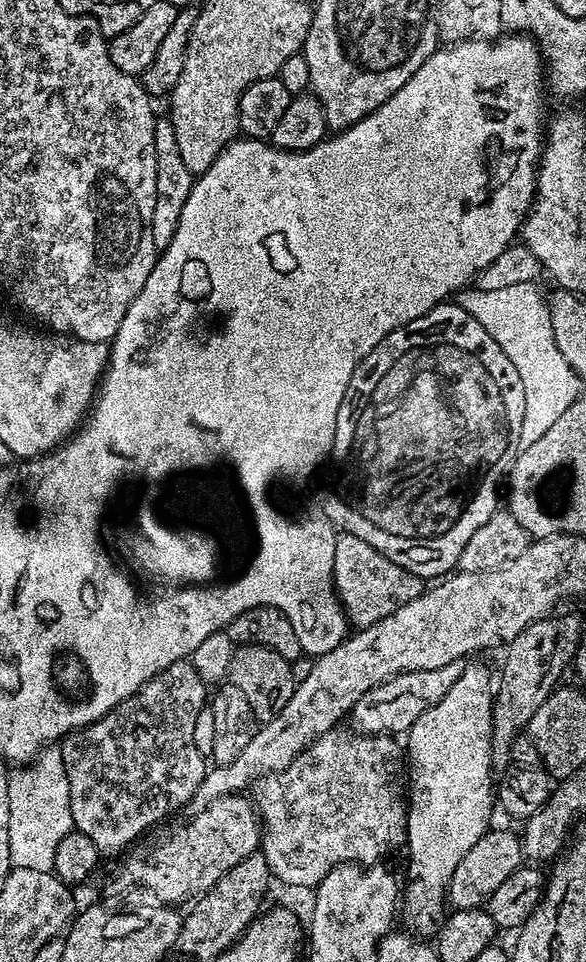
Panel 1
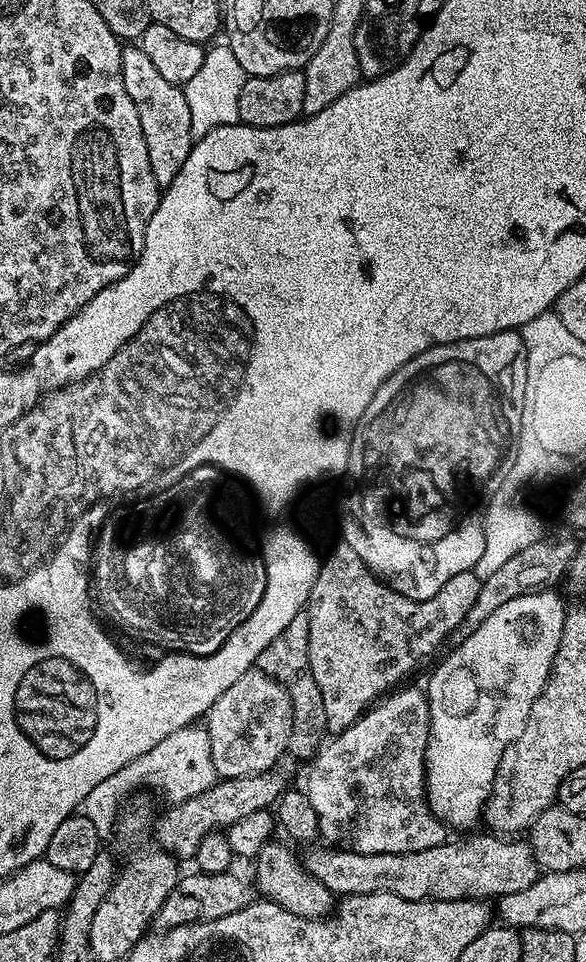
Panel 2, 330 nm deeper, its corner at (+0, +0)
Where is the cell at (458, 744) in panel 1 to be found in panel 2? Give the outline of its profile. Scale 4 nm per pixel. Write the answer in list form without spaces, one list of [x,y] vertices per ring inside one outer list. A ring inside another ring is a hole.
[[[541,590],[530,592],[527,596],[510,598],[510,602],[506,602],[504,608],[494,610],[494,614],[490,614],[490,618],[486,618],[486,622],[482,622],[482,626],[478,626],[468,636],[463,637],[459,641],[461,644],[433,670],[432,677],[428,680],[428,688],[426,687],[428,698],[428,745],[424,751],[424,794],[428,798],[429,810],[449,829],[468,828],[464,830],[472,830],[475,829],[472,827],[476,823],[481,823],[484,806],[488,796],[491,794],[495,775],[498,774],[498,764],[502,759],[503,751],[511,743],[515,742],[519,734],[522,733],[522,729],[526,727],[526,722],[530,718],[532,703],[540,697],[548,681],[548,675],[552,672],[554,654],[558,654],[558,642],[564,629],[564,614],[566,611],[566,604],[560,601],[558,593],[552,591],[556,590]]]

